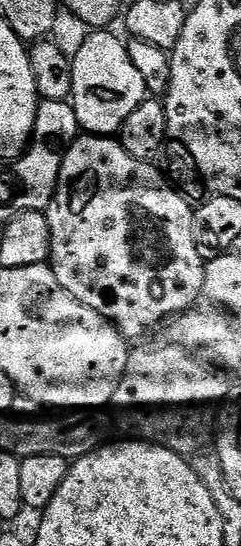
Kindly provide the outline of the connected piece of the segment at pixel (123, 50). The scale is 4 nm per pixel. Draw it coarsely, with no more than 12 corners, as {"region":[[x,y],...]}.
{"region":[[95,29],[73,51],[86,134],[122,132],[148,99],[127,43]]}

